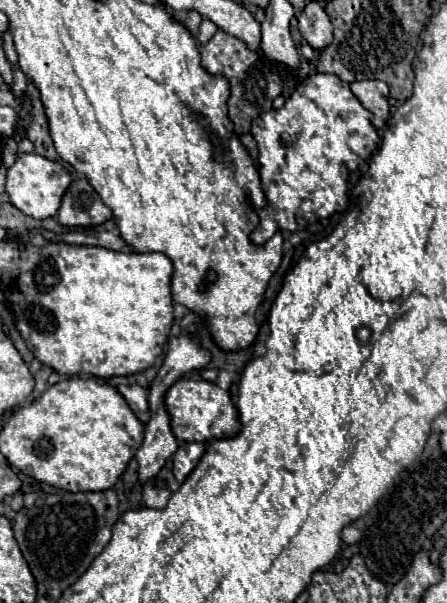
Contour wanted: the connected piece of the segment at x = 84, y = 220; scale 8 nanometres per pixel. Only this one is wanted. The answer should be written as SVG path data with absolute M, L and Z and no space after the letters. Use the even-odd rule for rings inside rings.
M75 179L65 193L57 219L63 227L95 227L111 219L111 209L101 201L87 179Z

